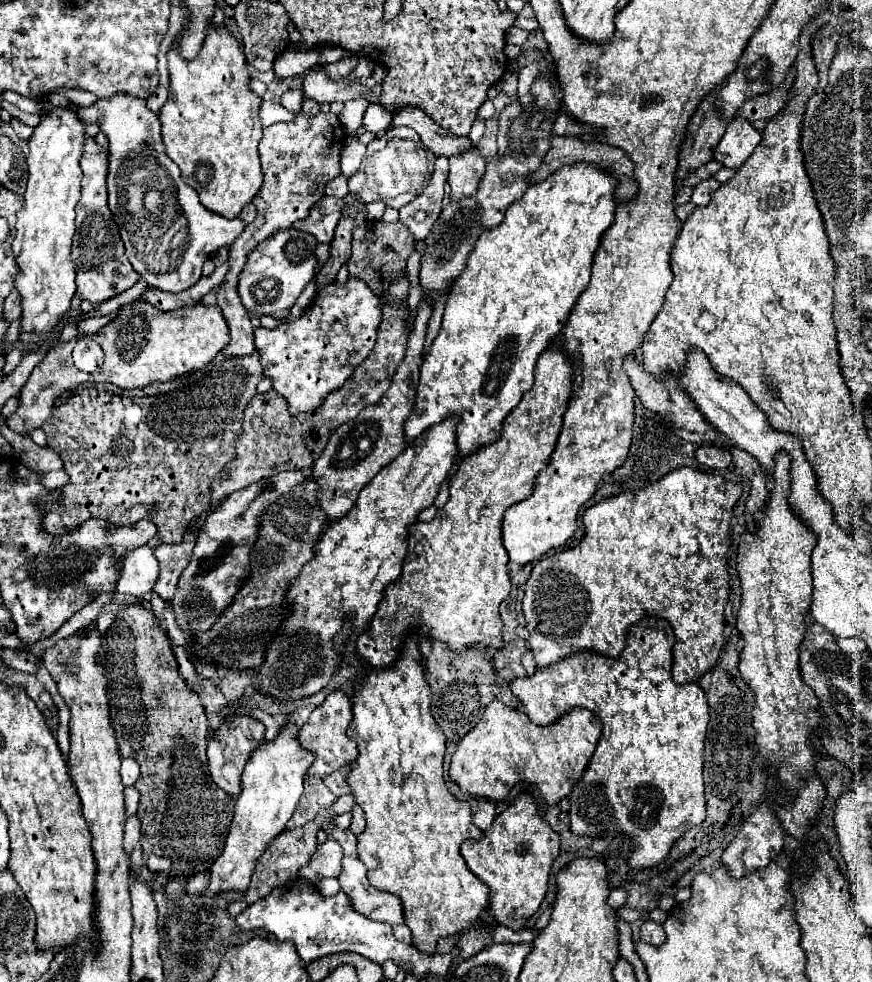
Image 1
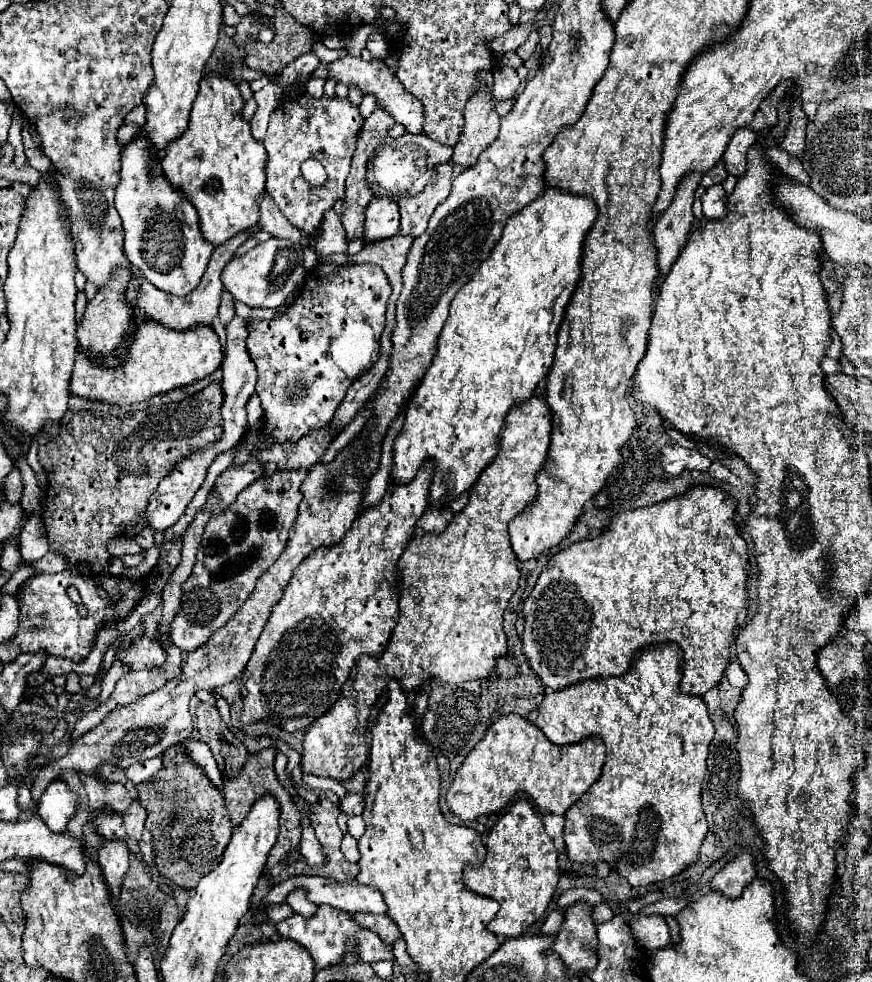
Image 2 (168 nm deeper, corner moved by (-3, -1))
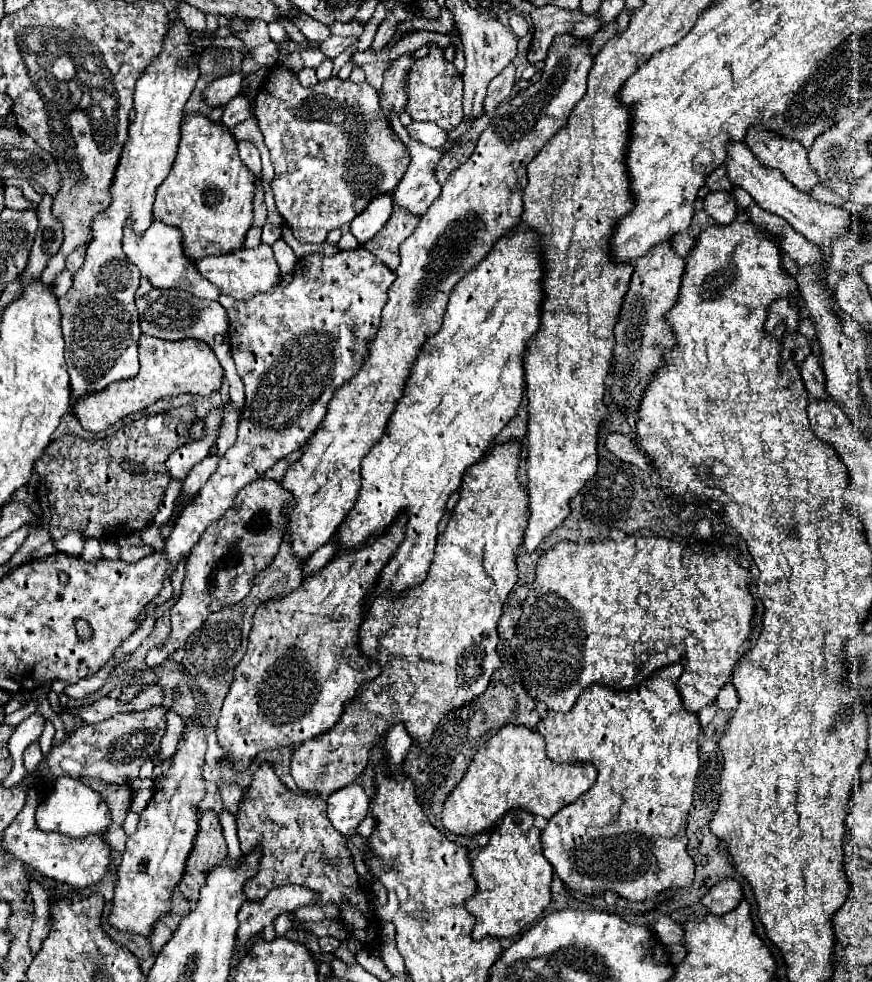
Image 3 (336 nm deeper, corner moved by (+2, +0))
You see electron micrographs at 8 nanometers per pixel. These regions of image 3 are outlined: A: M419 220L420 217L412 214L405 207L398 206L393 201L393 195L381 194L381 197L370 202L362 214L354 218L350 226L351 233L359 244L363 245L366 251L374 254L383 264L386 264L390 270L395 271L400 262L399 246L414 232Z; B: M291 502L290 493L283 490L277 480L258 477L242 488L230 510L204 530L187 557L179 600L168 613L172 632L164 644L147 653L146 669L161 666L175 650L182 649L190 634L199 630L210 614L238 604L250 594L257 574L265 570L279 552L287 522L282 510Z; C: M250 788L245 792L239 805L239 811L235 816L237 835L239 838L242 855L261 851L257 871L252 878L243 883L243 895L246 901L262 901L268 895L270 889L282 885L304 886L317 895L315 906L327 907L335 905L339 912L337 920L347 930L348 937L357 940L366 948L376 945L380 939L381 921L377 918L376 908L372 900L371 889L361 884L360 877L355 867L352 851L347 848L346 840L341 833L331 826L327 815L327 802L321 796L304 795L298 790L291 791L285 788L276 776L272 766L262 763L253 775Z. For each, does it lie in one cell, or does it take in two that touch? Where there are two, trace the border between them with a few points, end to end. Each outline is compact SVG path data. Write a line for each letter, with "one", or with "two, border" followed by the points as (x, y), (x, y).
A: two, border (394, 202), (391, 205), (389, 218), (363, 245)
B: one
C: one

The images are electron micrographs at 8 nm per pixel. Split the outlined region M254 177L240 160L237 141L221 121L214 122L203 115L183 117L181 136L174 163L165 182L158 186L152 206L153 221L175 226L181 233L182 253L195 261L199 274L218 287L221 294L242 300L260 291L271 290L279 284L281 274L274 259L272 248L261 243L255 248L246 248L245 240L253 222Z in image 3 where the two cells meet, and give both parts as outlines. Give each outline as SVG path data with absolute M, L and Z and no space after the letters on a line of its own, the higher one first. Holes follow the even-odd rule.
M188 115L183 117L180 142L178 144L178 150L174 163L171 166L165 182L162 182L162 185L158 186L157 194L155 194L155 202L152 206L153 221L163 222L168 226L175 226L175 229L179 230L179 233L181 233L182 253L186 255L186 258L190 258L191 261L204 257L230 254L231 252L236 252L236 250L240 250L242 247L245 247L247 232L250 230L253 222L252 199L254 199L254 193L255 185L253 174L250 173L250 169L246 168L244 163L242 163L242 160L240 160L237 141L234 140L234 137L230 134L229 129L224 127L221 121L211 122L210 119L203 115Z
M265 243L255 248L242 247L230 254L199 258L195 260L195 269L207 281L218 287L221 294L242 300L260 291L271 290L272 286L280 283L280 268L272 252L271 246Z

